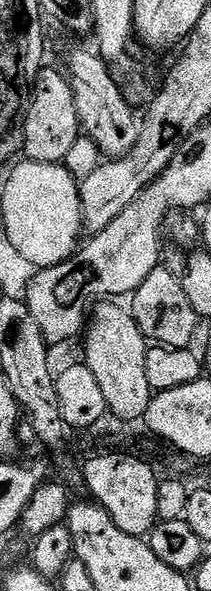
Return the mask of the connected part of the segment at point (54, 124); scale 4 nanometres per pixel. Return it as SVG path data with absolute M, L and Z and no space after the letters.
M51 66L40 69L36 85L32 87L32 100L28 104L24 127L23 155L34 162L58 164L64 161L70 146L82 135L78 110L74 106L74 90L63 71Z

